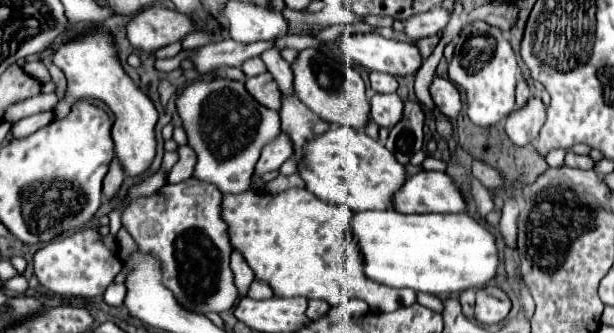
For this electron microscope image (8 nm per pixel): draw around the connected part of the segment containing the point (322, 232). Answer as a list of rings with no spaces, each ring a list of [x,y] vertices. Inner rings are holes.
[[[289,188],[279,194],[247,190],[223,196],[223,222],[229,230],[233,250],[241,252],[255,278],[265,282],[275,296],[319,298],[337,306],[347,298],[361,298],[373,310],[395,312],[415,304],[415,292],[387,288],[363,276],[363,256],[351,236],[351,210],[331,206],[303,188]]]

